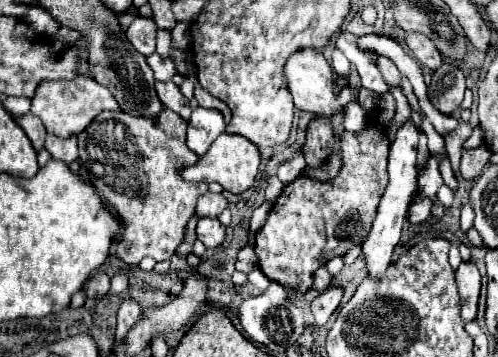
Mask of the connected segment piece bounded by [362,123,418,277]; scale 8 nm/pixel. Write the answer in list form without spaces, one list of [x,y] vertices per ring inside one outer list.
[[[406,123],[398,129],[396,139],[390,147],[390,157],[388,157],[388,187],[382,195],[382,201],[378,205],[378,215],[372,223],[370,235],[366,237],[366,243],[362,243],[362,251],[366,257],[366,267],[368,267],[368,275],[372,277],[382,277],[382,273],[386,273],[388,265],[390,265],[390,257],[394,247],[400,241],[400,233],[402,233],[402,223],[406,219],[408,207],[414,199],[414,195],[418,193],[418,169],[416,169],[416,145],[418,145],[418,129],[414,127],[414,123]]]

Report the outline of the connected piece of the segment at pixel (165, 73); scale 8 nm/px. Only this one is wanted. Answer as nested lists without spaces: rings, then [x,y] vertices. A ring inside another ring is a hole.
[[[152,53],[150,57],[146,57],[150,69],[154,71],[154,79],[156,81],[170,81],[176,75],[176,67],[174,61],[170,57],[160,57],[158,53]]]

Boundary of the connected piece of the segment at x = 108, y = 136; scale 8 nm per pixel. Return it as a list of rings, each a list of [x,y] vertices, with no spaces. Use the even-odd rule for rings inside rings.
[[[164,109],[162,115],[154,121],[132,115],[126,115],[124,123],[92,121],[88,129],[78,135],[78,149],[80,149],[80,161],[88,169],[92,185],[96,185],[104,201],[122,219],[122,239],[118,241],[116,255],[126,265],[138,265],[146,255],[154,257],[156,261],[170,259],[176,247],[182,243],[186,223],[194,215],[194,205],[198,197],[208,191],[206,183],[190,183],[180,177],[180,171],[184,167],[196,165],[198,161],[198,155],[186,147],[186,121],[170,109]]]

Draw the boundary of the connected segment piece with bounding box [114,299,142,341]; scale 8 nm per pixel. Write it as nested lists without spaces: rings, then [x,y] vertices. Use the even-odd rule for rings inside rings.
[[[124,299],[120,309],[118,309],[118,329],[116,329],[116,337],[114,341],[118,341],[118,337],[122,337],[122,333],[128,333],[130,325],[134,325],[134,321],[138,321],[142,309],[134,299]]]

